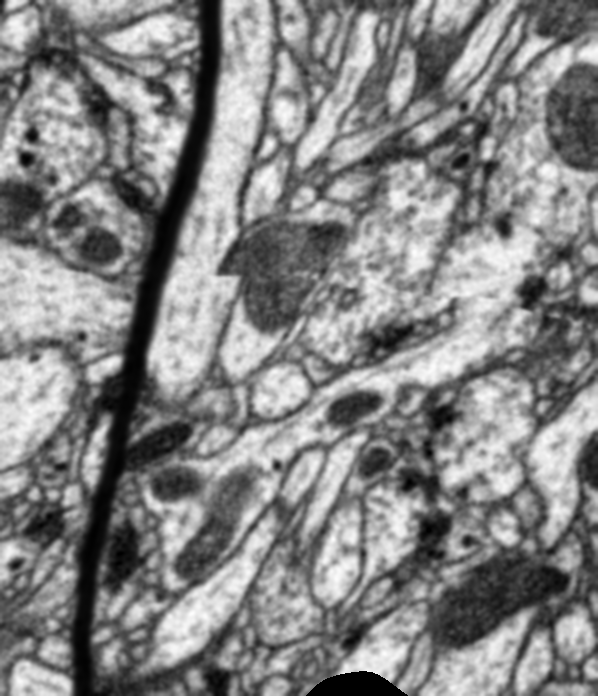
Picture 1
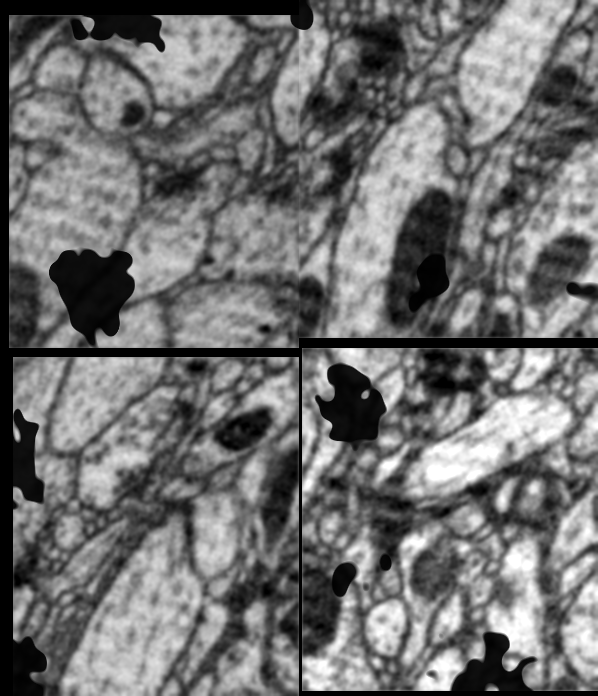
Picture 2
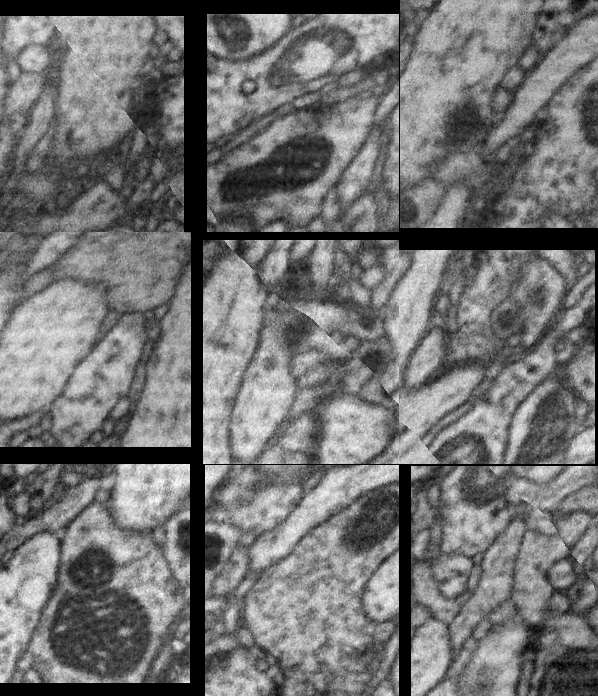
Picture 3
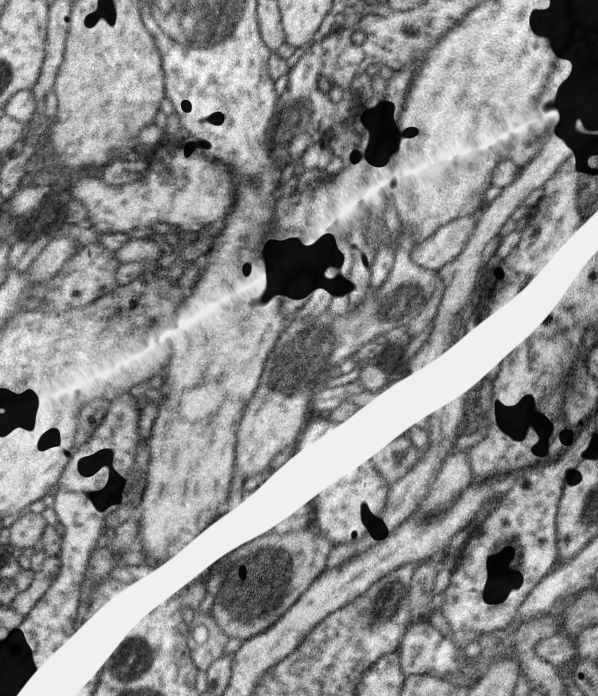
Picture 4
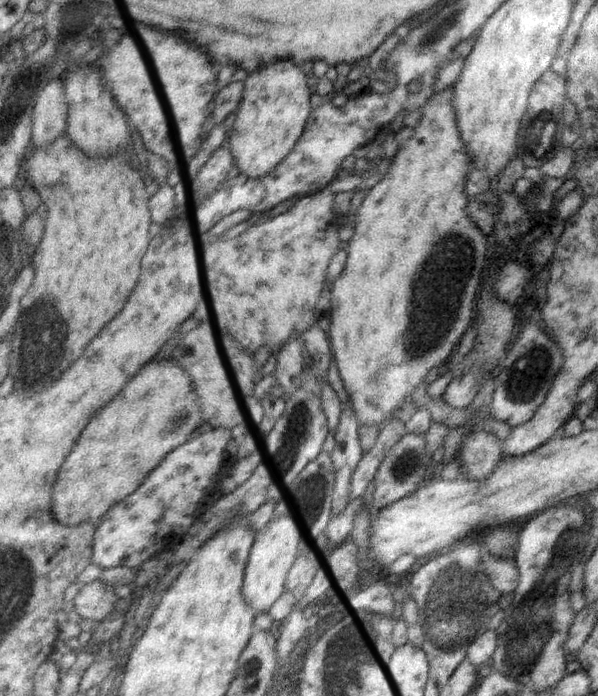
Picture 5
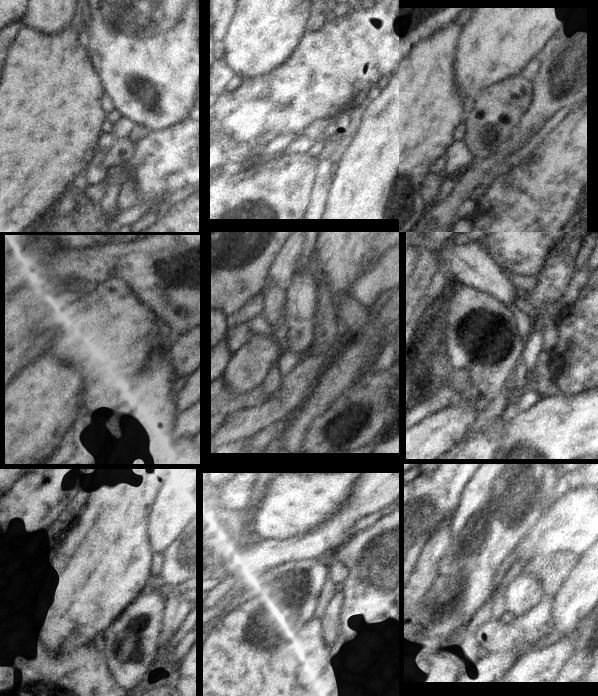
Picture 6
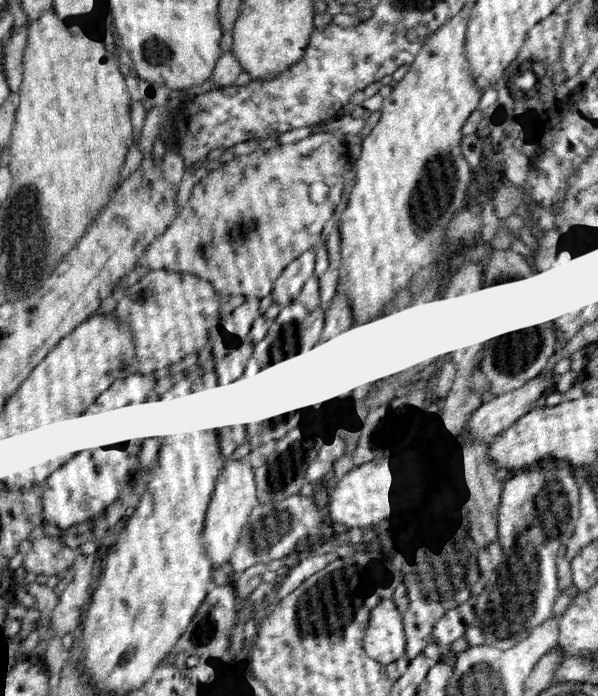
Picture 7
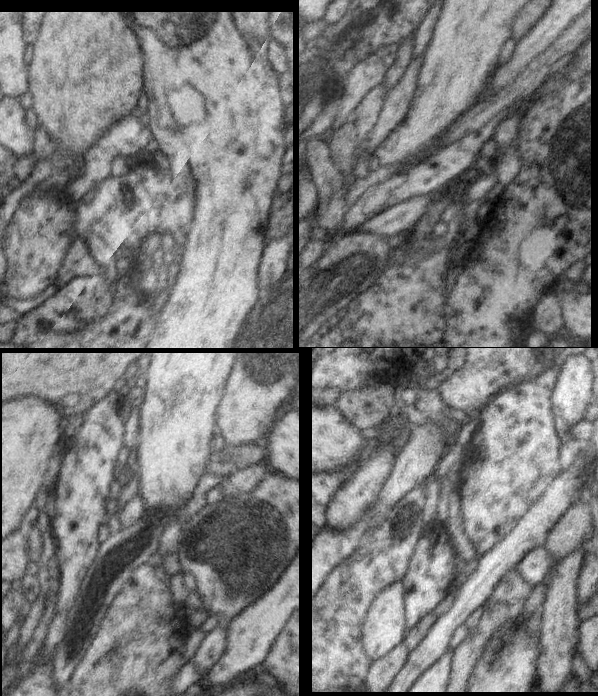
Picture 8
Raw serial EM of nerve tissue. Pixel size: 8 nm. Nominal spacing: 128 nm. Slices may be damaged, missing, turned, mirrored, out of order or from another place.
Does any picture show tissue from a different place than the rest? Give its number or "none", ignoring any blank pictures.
none

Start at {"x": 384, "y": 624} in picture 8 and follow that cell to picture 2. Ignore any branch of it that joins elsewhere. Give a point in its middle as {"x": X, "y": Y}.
{"x": 385, "y": 630}

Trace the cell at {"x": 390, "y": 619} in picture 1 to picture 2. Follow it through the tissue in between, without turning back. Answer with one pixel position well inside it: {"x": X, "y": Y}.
{"x": 443, "y": 677}

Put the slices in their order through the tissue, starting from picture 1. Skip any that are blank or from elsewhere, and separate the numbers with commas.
1, 8, 4, 3, 6, 7, 5, 2

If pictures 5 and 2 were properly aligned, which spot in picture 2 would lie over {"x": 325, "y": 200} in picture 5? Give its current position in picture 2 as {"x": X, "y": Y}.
{"x": 344, "y": 134}

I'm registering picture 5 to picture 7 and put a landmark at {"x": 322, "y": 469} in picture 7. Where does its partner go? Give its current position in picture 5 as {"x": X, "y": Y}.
{"x": 336, "y": 509}

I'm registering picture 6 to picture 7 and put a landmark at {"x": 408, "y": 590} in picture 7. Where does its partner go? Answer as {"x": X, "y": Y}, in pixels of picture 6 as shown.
{"x": 338, "y": 607}

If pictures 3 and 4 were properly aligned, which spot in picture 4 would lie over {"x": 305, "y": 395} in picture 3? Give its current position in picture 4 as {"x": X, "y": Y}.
{"x": 303, "y": 433}

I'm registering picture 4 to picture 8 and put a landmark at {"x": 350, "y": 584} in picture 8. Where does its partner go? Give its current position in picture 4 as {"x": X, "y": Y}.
{"x": 337, "y": 641}

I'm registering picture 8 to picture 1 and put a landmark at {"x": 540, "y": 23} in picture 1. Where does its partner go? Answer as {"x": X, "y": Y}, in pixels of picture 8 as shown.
{"x": 558, "y": 64}

